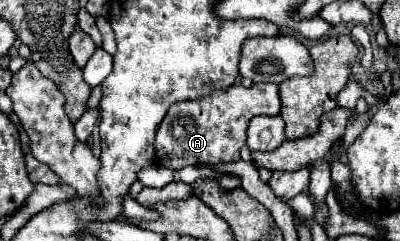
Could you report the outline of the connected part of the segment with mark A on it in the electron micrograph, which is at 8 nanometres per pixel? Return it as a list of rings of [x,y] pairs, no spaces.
[[[255,83],[249,89],[233,85],[229,89],[213,91],[211,95],[205,95],[205,99],[175,103],[175,107],[169,107],[169,115],[165,115],[157,129],[157,163],[169,169],[181,169],[185,165],[215,165],[239,159],[249,121],[255,115],[279,115],[279,109],[279,89],[273,83]]]

